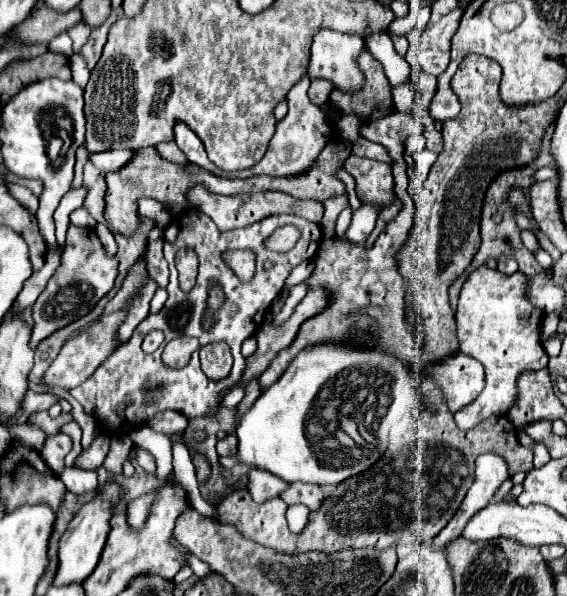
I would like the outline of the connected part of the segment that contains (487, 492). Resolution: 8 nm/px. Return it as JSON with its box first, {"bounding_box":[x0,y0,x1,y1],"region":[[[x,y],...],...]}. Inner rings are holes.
{"bounding_box":[434,452,510,548],"region":[[[496,452],[480,454],[476,458],[476,478],[474,478],[474,484],[470,486],[470,490],[468,490],[464,502],[460,504],[458,512],[454,514],[454,518],[434,538],[434,546],[436,548],[444,548],[452,540],[456,540],[462,534],[466,522],[472,518],[472,514],[476,514],[476,510],[482,510],[490,502],[494,492],[500,488],[500,484],[508,476],[510,476],[508,474],[508,466],[506,466],[502,456],[498,456]]]}

